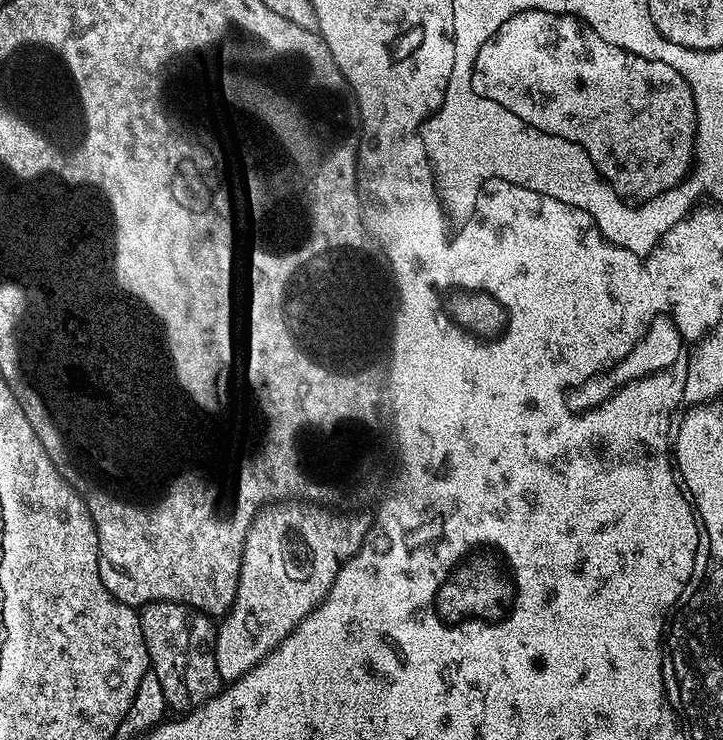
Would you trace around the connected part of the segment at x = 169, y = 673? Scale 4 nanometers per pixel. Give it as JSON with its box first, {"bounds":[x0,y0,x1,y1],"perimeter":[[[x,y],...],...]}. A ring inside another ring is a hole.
{"bounds":[139,600,222,714],"perimeter":[[[156,600],[152,604],[145,604],[139,609],[139,614],[142,638],[146,638],[150,670],[158,674],[158,682],[162,682],[162,694],[166,694],[169,709],[173,713],[183,714],[212,699],[222,687],[218,666],[214,662],[216,628],[213,617],[190,607],[189,604],[179,604],[173,600]]]}

